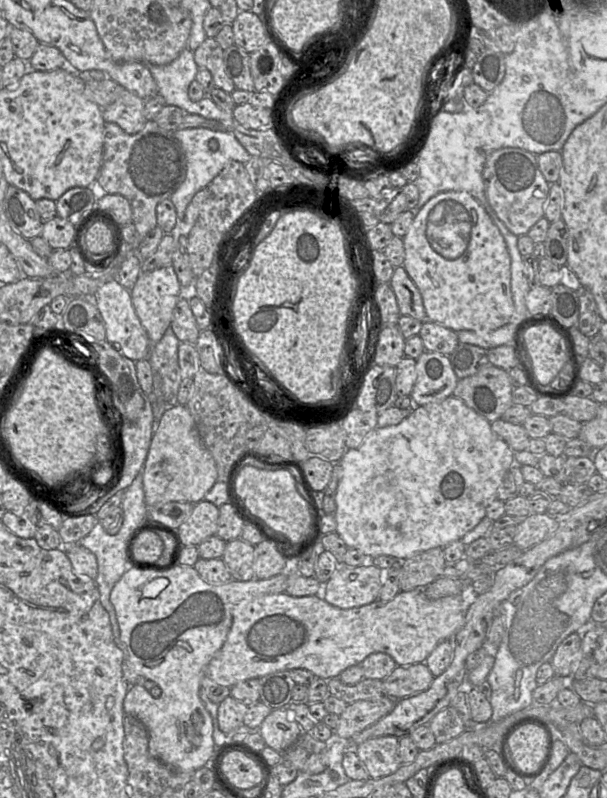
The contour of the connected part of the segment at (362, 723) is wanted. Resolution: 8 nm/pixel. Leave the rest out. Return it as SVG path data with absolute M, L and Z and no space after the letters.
M388 696L377 699L359 700L348 704L339 715L335 735L351 740L356 734L387 715L397 700Z

